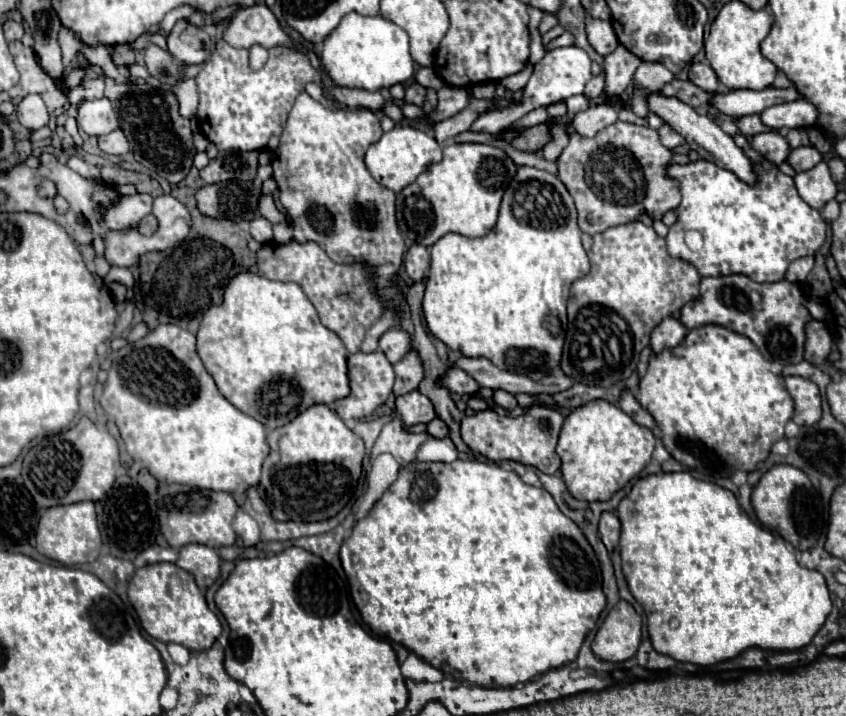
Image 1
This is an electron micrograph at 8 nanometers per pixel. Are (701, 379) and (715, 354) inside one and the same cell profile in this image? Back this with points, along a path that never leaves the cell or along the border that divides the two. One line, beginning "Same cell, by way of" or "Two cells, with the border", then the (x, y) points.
Same cell, by way of (705, 364)

